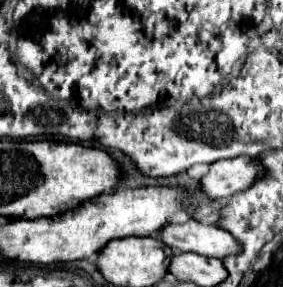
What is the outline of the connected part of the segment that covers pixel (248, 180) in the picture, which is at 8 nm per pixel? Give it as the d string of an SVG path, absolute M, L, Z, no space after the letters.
M250 156L218 160L210 164L210 170L206 176L202 176L200 186L212 200L230 198L232 194L250 188L262 176L262 170L264 168L260 166L260 162Z

